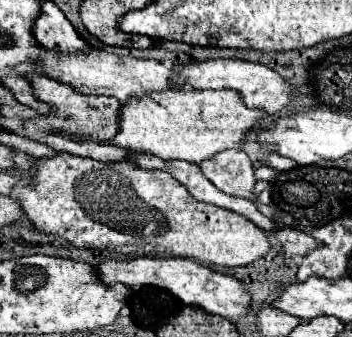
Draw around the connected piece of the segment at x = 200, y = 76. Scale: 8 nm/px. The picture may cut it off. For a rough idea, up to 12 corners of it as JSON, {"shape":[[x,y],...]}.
{"shape":[[225,58],[175,64],[169,84],[237,90],[269,114],[291,104],[275,70]]}

